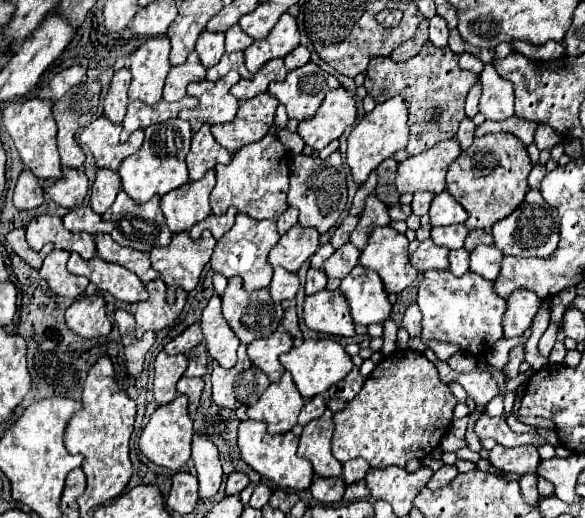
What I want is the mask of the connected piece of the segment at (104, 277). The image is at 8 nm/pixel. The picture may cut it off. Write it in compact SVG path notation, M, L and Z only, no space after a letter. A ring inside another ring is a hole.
M72 253L68 259L68 271L88 277L98 289L108 291L118 301L138 303L146 299L144 283L132 271L124 269L118 263L104 261L102 257L82 259L78 253Z

